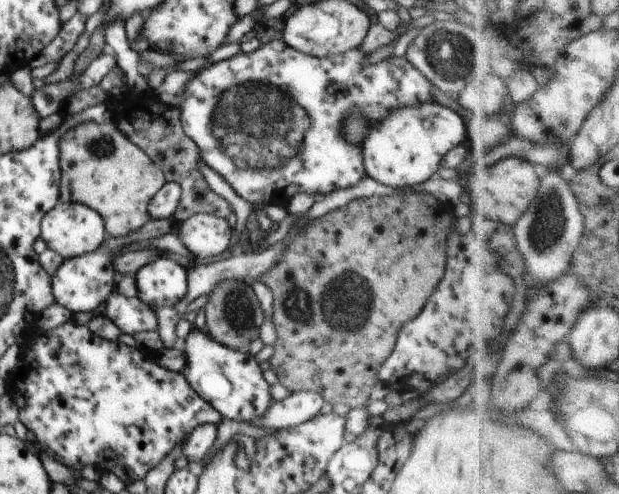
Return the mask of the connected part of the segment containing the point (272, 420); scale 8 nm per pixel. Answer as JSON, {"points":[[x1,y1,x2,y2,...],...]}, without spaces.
{"points":[[302,390,292,392,286,399,275,400,267,407,262,417,257,417,248,422,248,425,266,427,266,429,289,429,302,425,320,414,324,405,324,398,319,393]]}

